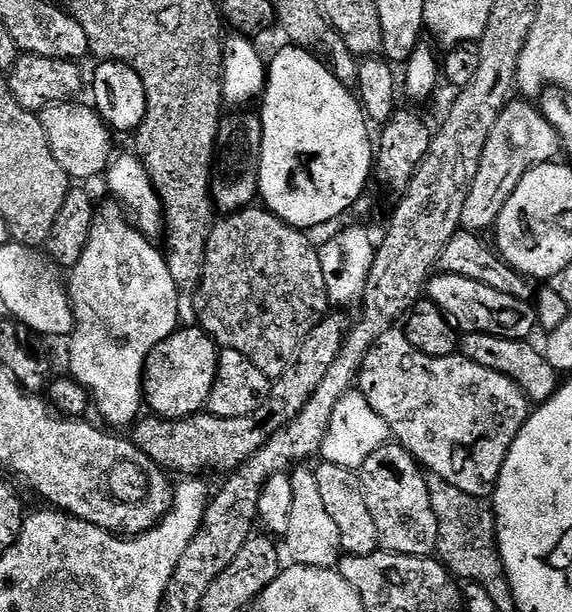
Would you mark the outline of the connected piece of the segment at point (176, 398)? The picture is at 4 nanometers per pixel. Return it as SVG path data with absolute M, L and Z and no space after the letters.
M180 327L169 335L149 355L143 366L143 395L145 405L156 417L176 421L204 412L213 391L213 383L219 366L220 346L203 329Z

